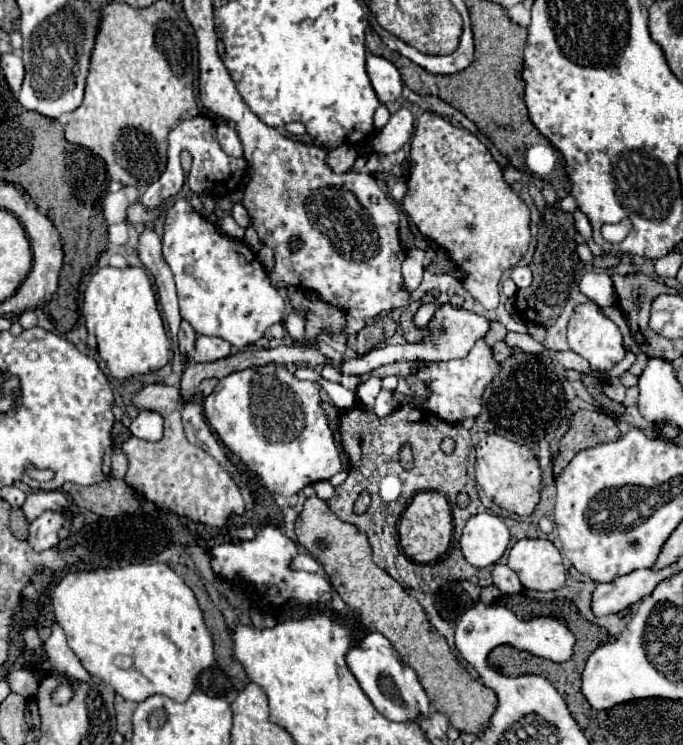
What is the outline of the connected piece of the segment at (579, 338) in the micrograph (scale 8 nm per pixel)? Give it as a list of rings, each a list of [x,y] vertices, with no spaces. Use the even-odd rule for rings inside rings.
[[[584,302],[584,304],[576,306],[576,310],[570,318],[570,326],[568,326],[568,344],[576,354],[584,356],[590,362],[590,366],[596,370],[610,370],[626,354],[618,326],[612,320],[608,320],[606,316],[602,316],[594,302]]]

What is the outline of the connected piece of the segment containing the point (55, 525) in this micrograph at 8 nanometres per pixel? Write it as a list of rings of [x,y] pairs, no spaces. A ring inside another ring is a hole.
[[[44,512],[38,520],[30,524],[30,546],[32,550],[46,550],[58,544],[58,530],[62,528],[62,514]]]

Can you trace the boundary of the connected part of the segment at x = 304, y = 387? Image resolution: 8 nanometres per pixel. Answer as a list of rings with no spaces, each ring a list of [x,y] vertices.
[[[268,364],[258,368],[246,368],[234,372],[218,382],[214,394],[204,400],[204,416],[208,424],[216,430],[226,448],[230,448],[246,464],[250,472],[272,492],[282,496],[292,496],[304,486],[320,480],[330,480],[342,470],[340,452],[334,440],[334,432],[328,424],[324,410],[320,408],[320,390],[314,382],[298,380],[286,368]]]

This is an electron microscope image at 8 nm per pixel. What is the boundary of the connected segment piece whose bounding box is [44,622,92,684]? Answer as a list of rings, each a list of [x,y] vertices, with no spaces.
[[[52,622],[50,630],[52,630],[52,634],[50,634],[48,640],[44,642],[44,650],[46,650],[48,658],[50,658],[50,662],[52,662],[58,670],[68,672],[72,678],[90,684],[90,682],[92,682],[92,676],[82,668],[82,664],[78,662],[78,658],[74,656],[74,652],[70,652],[70,648],[68,648],[68,644],[66,644],[64,630],[62,630],[56,622]]]

